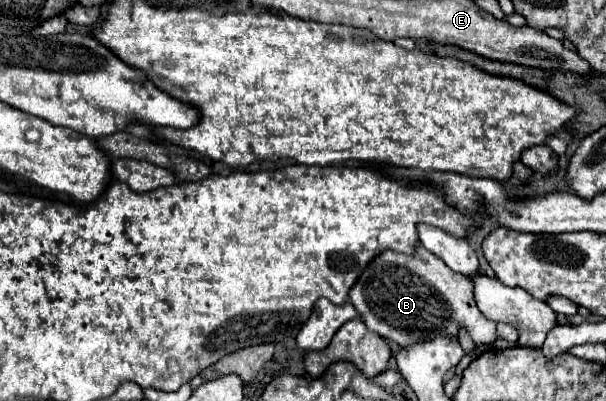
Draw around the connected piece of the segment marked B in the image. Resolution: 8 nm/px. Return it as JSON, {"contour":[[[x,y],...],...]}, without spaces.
{"contour":[[[417,246],[411,256],[391,250],[379,254],[351,288],[349,298],[359,310],[365,326],[391,340],[395,346],[405,348],[441,336],[459,338],[461,328],[467,330],[477,346],[495,346],[497,324],[479,312],[471,278],[455,274],[441,258],[423,246]]]}

